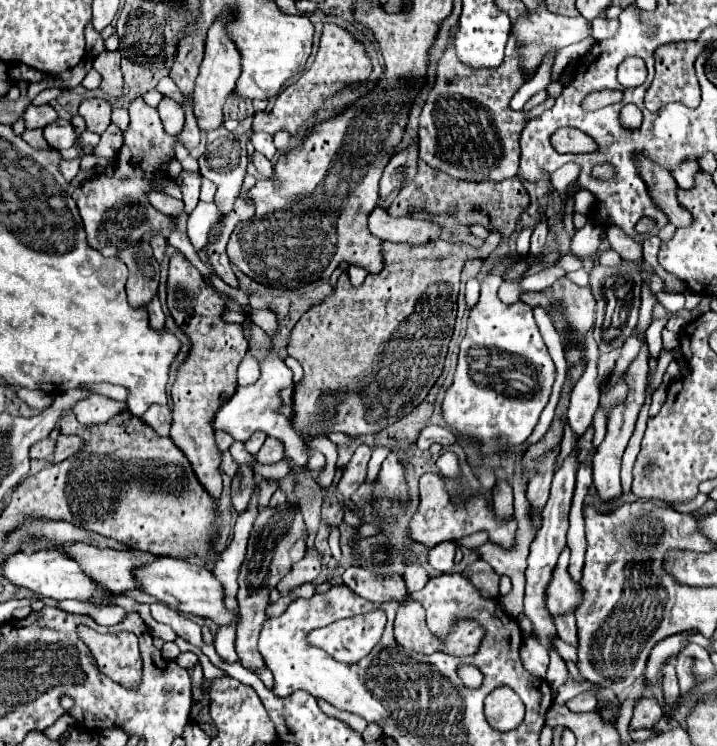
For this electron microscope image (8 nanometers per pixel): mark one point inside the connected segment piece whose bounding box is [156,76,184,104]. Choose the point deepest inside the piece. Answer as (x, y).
(167, 87)

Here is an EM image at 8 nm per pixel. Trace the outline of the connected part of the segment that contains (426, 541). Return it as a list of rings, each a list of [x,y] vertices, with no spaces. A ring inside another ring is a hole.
[[[424,474],[420,478],[420,506],[408,524],[408,536],[414,542],[418,542],[426,548],[434,548],[440,542],[459,540],[464,536],[480,532],[480,530],[486,530],[488,540],[496,546],[502,546],[504,550],[510,550],[516,542],[516,518],[514,518],[514,514],[506,520],[500,520],[496,516],[494,508],[480,494],[470,496],[464,504],[452,504],[442,476]]]

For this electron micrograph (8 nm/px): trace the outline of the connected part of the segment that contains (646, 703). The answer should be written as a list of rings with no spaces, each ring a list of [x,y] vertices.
[[[640,698],[634,706],[634,718],[630,722],[632,728],[650,728],[656,726],[656,722],[662,716],[662,708],[656,698]]]

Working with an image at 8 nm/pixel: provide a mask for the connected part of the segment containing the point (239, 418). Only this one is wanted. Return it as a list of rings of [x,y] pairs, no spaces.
[[[272,352],[268,354],[268,362],[266,362],[266,358],[260,362],[260,370],[262,370],[262,376],[260,376],[260,380],[256,384],[246,386],[246,388],[238,388],[234,392],[234,396],[230,400],[226,400],[224,406],[214,414],[212,428],[228,432],[238,442],[246,442],[256,430],[262,430],[268,436],[274,436],[284,444],[286,458],[290,458],[298,468],[306,468],[308,458],[310,458],[310,450],[308,450],[306,442],[290,426],[290,420],[276,412],[282,406],[280,398],[278,398],[278,392],[292,384],[292,372],[290,372],[288,366],[280,366],[280,356],[272,354]]]

